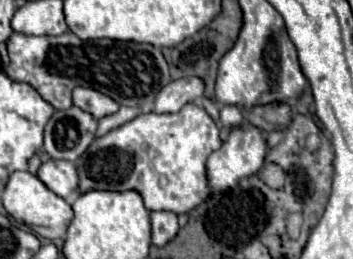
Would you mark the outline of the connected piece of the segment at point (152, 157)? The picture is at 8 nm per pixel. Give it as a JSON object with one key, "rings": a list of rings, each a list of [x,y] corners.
{"rings":[[[188,102],[176,114],[140,114],[106,136],[96,138],[88,152],[76,160],[80,172],[78,192],[88,192],[88,188],[116,188],[120,192],[132,188],[144,196],[148,210],[190,212],[208,198],[204,164],[220,144],[216,122],[194,102]]]}

